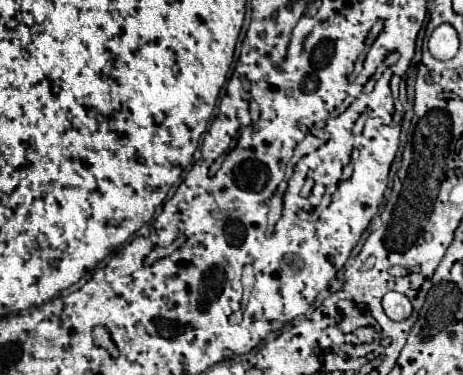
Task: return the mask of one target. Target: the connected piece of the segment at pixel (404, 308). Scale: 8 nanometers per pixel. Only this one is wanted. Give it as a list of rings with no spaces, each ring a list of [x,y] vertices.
[[[391,291],[383,297],[383,309],[385,309],[387,317],[393,319],[393,321],[405,321],[413,313],[411,301],[405,295],[397,293],[397,291]]]

